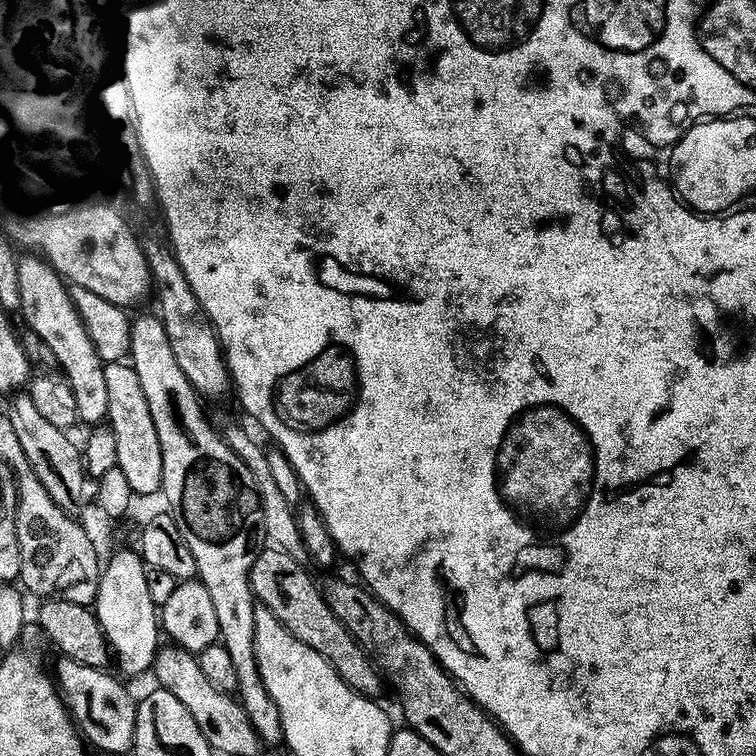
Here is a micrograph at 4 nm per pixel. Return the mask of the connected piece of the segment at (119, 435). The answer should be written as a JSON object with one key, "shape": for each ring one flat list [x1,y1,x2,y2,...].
{"shape":[[131,363,105,364,106,374,106,402,108,403,107,427,114,434,114,446,118,446,116,467,129,482,130,490,137,497,152,496,161,491,164,479,162,478,162,450,158,442,158,430,154,430,154,418,150,418,150,406,146,406,146,394,142,394,142,385,138,382,138,374,134,374]]}

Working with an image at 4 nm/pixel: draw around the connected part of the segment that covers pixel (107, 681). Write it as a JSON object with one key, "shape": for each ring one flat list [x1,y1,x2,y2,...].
{"shape":[[67,658,57,659,54,680,58,685,58,691,64,698,64,703,68,705,68,712,72,719,76,721,77,729,85,741,93,749,101,748,104,752,132,752,132,743,136,733,136,705,137,701,132,700,132,696,108,673,104,668,91,668,82,666,78,662]]}

